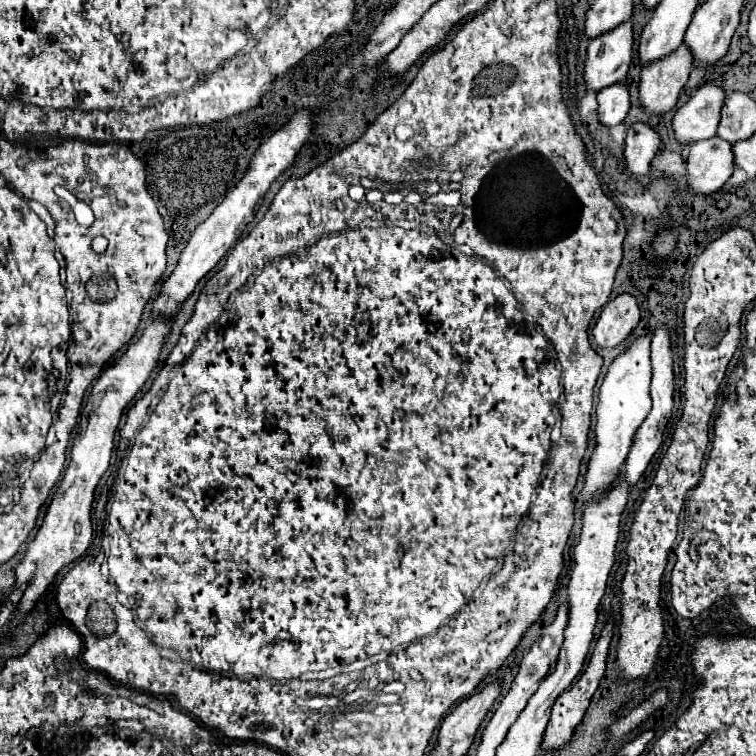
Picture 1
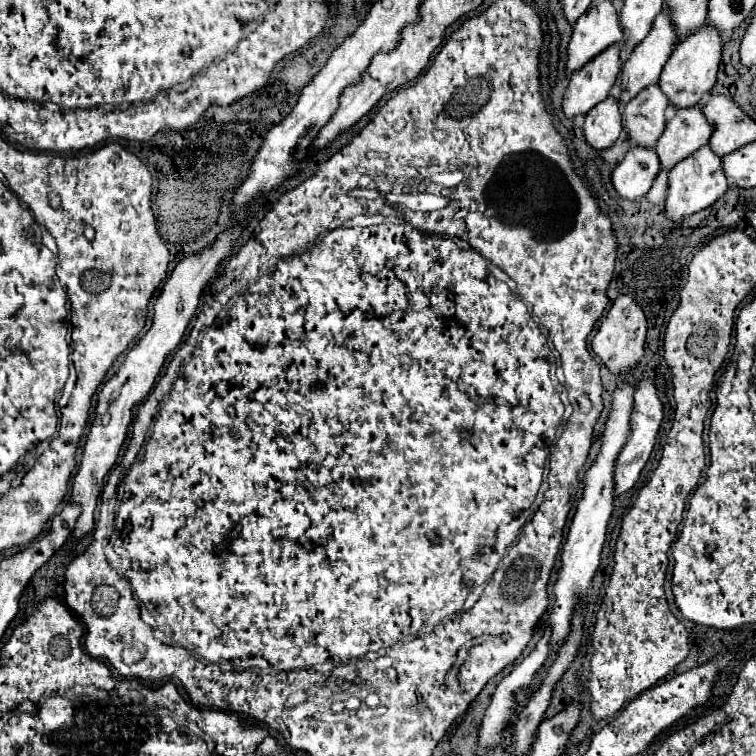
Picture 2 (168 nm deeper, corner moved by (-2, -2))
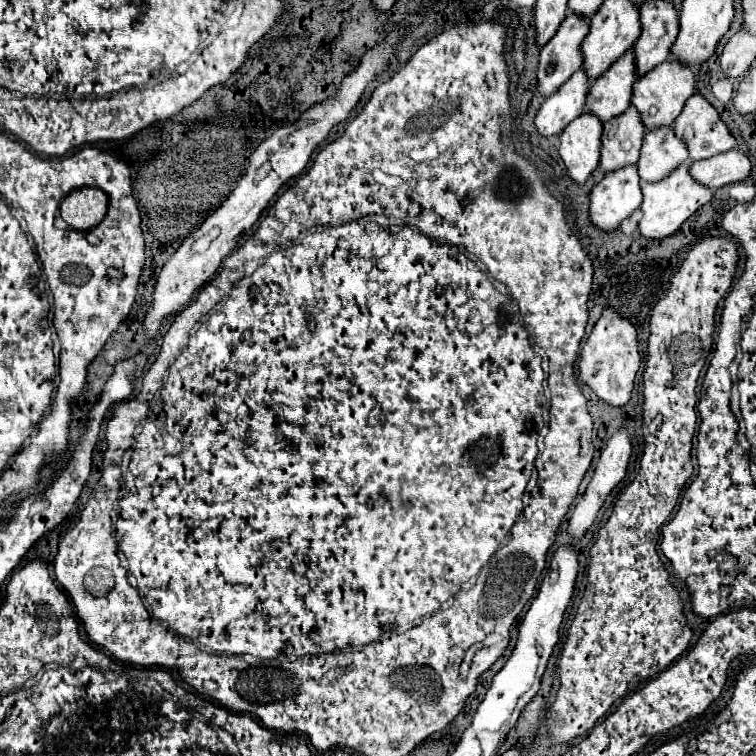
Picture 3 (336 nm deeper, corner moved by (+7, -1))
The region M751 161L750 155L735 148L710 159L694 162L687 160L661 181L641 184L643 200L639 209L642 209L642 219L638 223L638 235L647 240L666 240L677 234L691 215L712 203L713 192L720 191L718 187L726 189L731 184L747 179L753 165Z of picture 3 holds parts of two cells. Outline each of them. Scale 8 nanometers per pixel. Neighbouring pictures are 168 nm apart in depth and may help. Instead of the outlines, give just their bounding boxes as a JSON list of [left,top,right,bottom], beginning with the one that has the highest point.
[[689,148,753,191],[638,160,713,240]]

